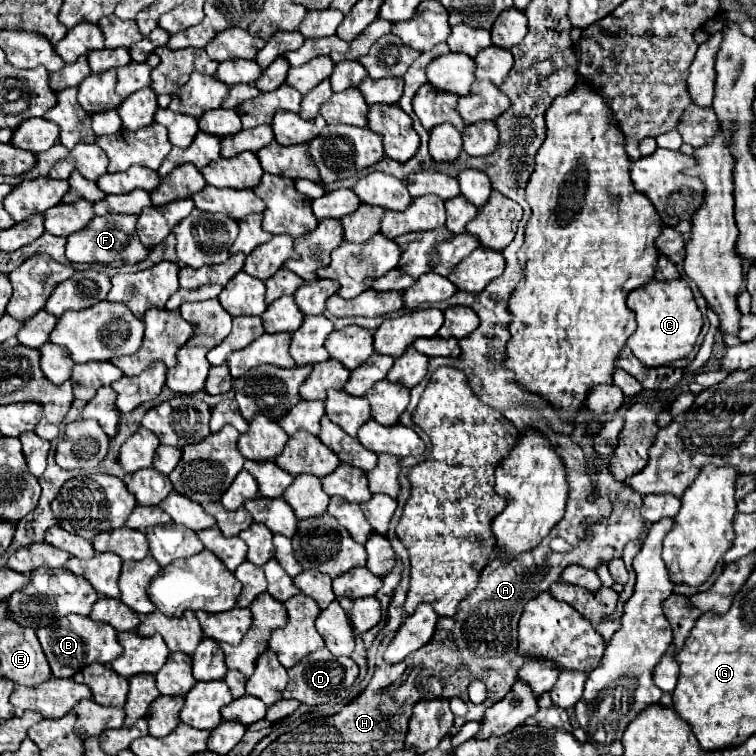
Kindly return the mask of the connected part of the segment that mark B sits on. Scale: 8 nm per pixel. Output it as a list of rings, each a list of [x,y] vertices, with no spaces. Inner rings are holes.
[[[68,614],[50,626],[40,626],[36,634],[48,658],[54,678],[72,678],[78,670],[82,670],[88,664],[94,664],[94,662],[110,664],[122,654],[122,646],[116,640],[116,630],[110,624],[94,622],[88,616]]]

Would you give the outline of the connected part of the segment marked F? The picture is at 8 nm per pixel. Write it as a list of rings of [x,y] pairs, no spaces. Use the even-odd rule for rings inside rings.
[[[106,214],[96,216],[84,230],[68,236],[66,244],[66,258],[70,262],[96,262],[102,266],[124,266],[124,264],[138,264],[148,256],[148,248],[140,242],[136,234],[136,220],[138,216],[126,214]]]

